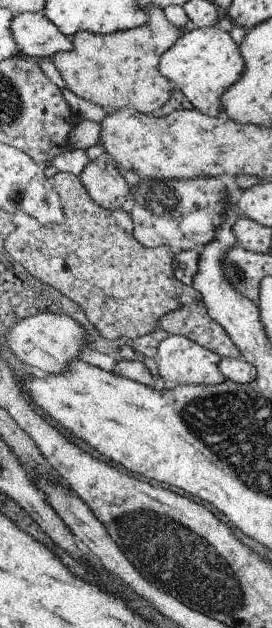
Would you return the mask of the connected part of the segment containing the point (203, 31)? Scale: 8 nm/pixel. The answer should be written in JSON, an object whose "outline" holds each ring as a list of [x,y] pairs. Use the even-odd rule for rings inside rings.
{"outline":[[[210,25],[183,34],[160,57],[158,69],[160,74],[188,99],[194,109],[209,117],[217,117],[223,116],[220,95],[242,77],[244,59],[230,32],[223,31],[218,25]]]}

